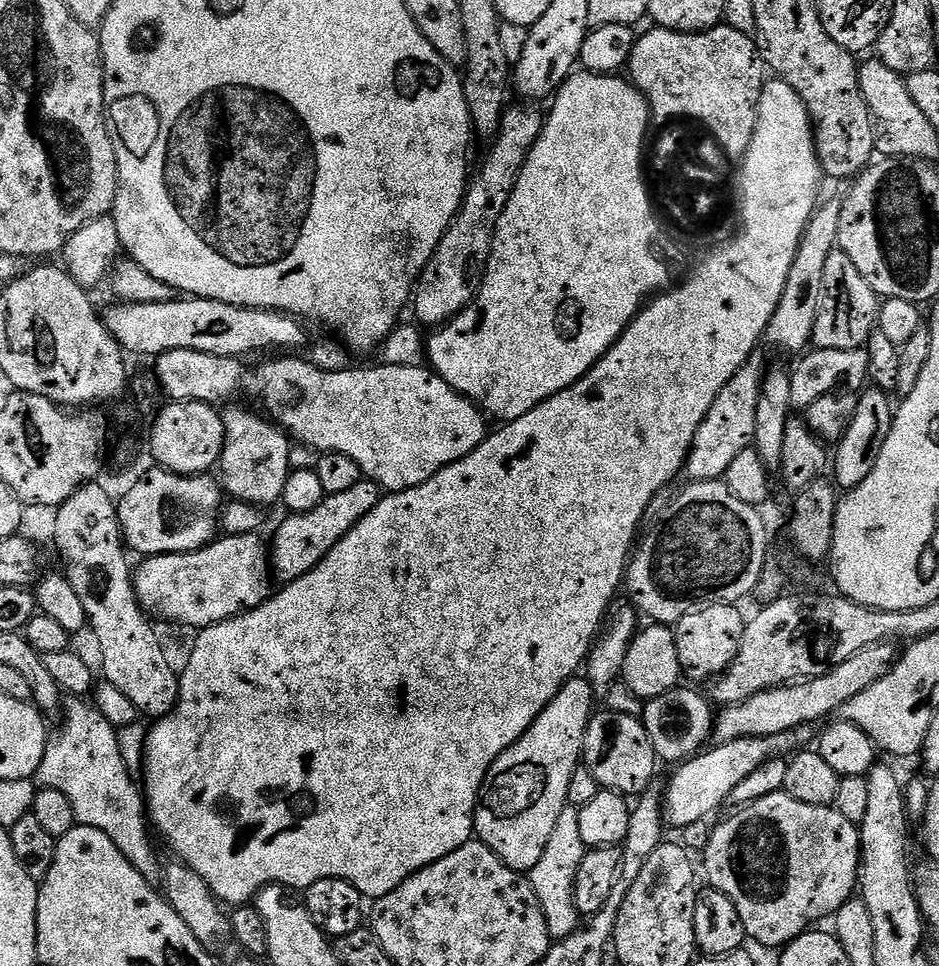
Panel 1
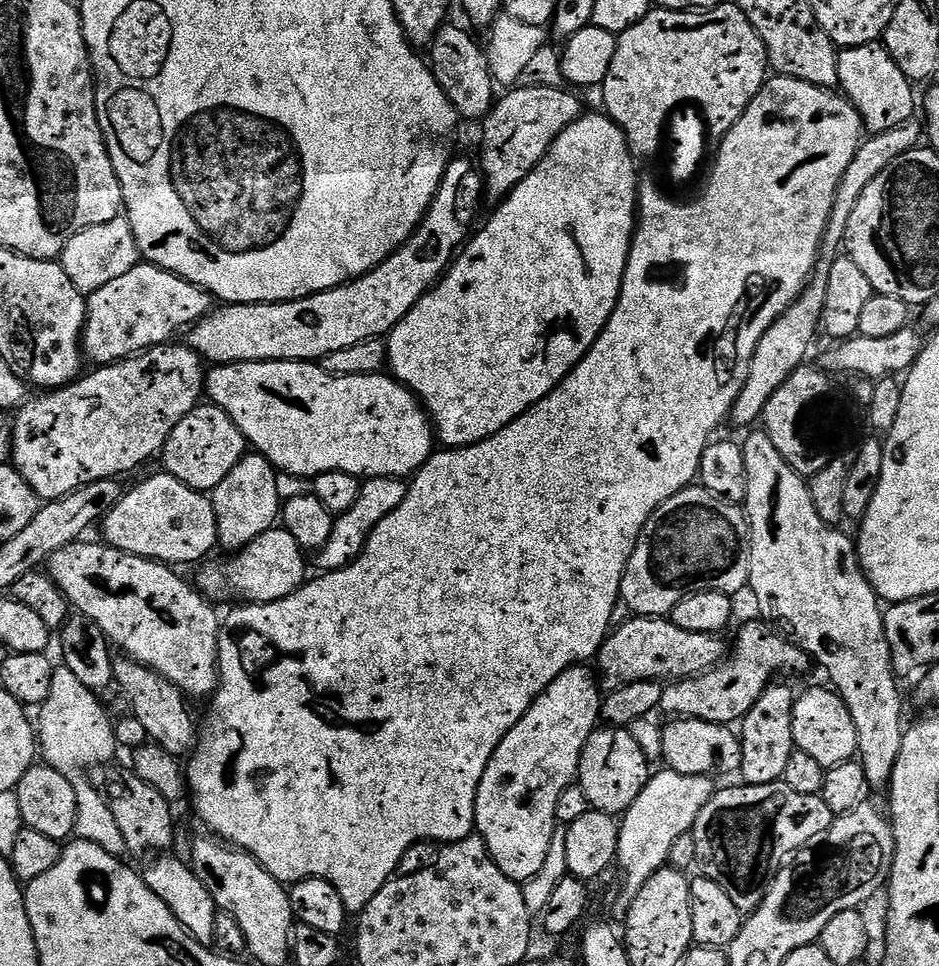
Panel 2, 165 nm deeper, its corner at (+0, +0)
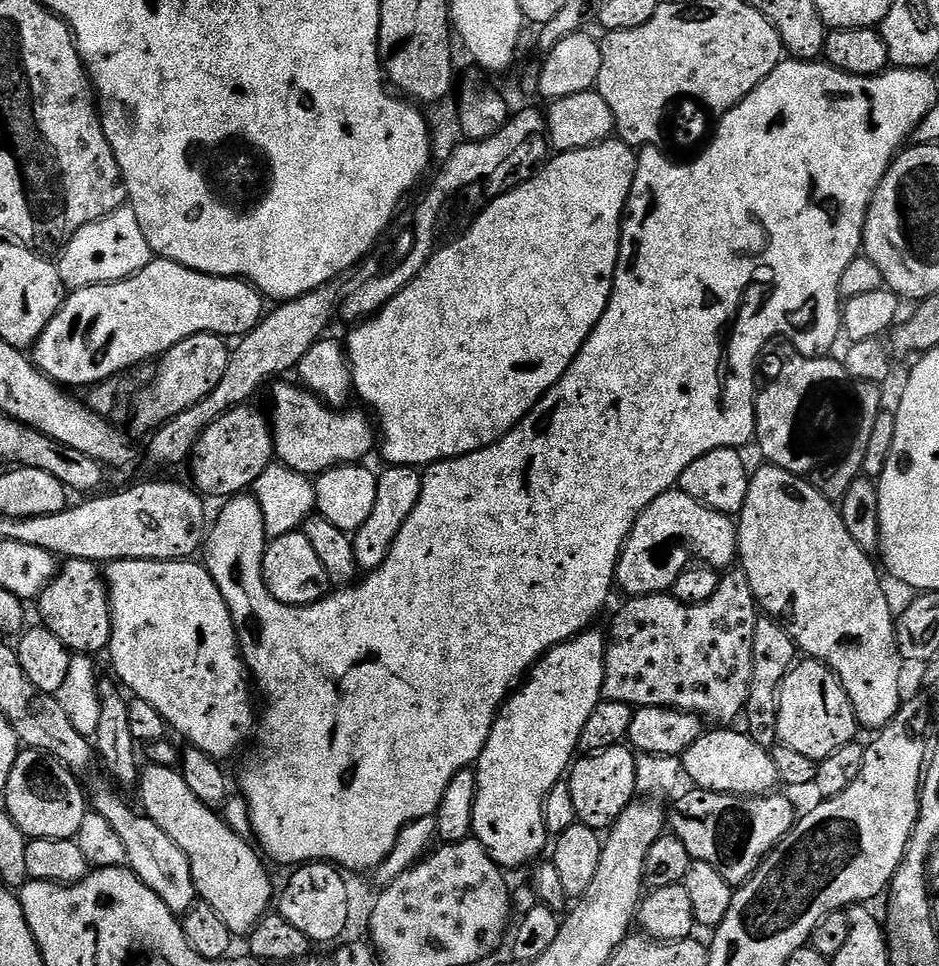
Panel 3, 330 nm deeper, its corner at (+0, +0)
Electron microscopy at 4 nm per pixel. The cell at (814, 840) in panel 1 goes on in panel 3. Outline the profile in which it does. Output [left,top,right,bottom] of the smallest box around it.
[670,790,798,886]

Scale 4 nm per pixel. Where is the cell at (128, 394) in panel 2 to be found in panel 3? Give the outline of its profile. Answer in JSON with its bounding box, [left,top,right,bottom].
[132,332,230,430]

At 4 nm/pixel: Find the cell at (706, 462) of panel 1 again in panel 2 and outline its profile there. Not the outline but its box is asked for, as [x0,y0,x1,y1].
[731,119,922,430]

